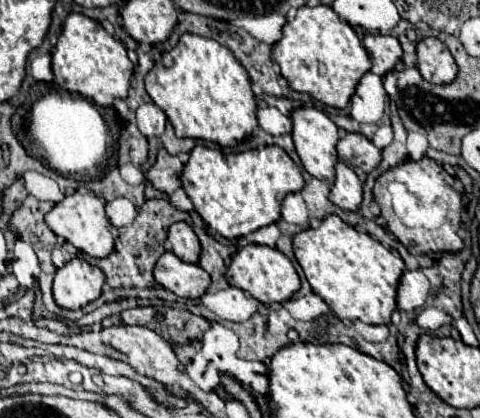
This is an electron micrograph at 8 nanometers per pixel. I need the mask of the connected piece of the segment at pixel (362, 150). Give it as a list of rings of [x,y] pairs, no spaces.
[[[345,134],[337,142],[337,156],[339,162],[359,168],[361,172],[371,172],[381,162],[381,150],[363,134]]]

